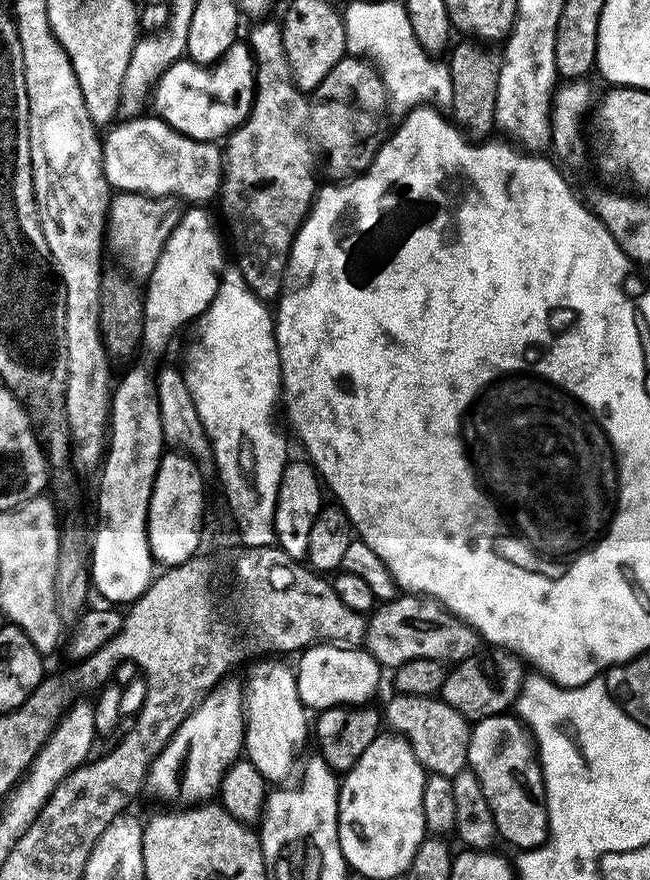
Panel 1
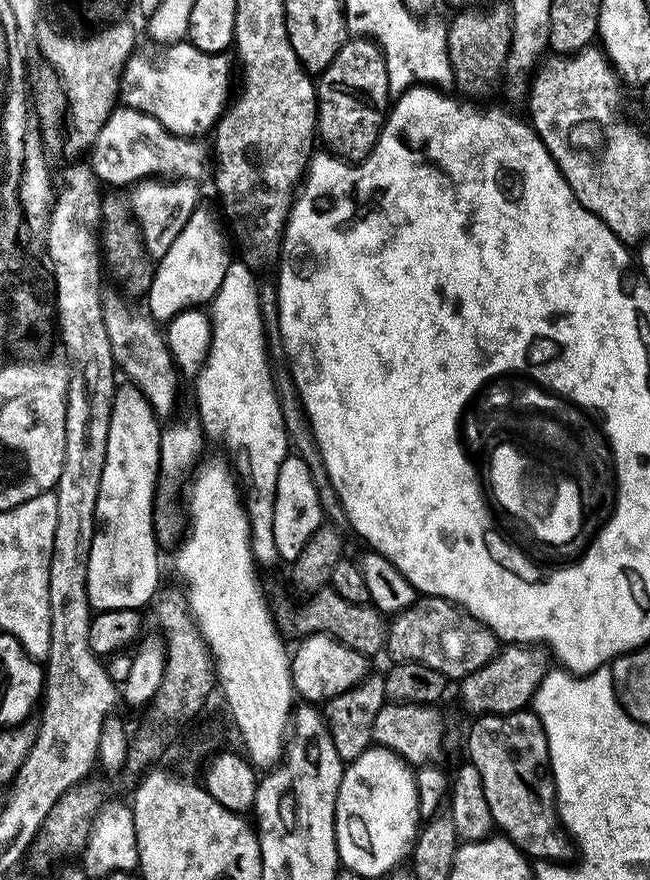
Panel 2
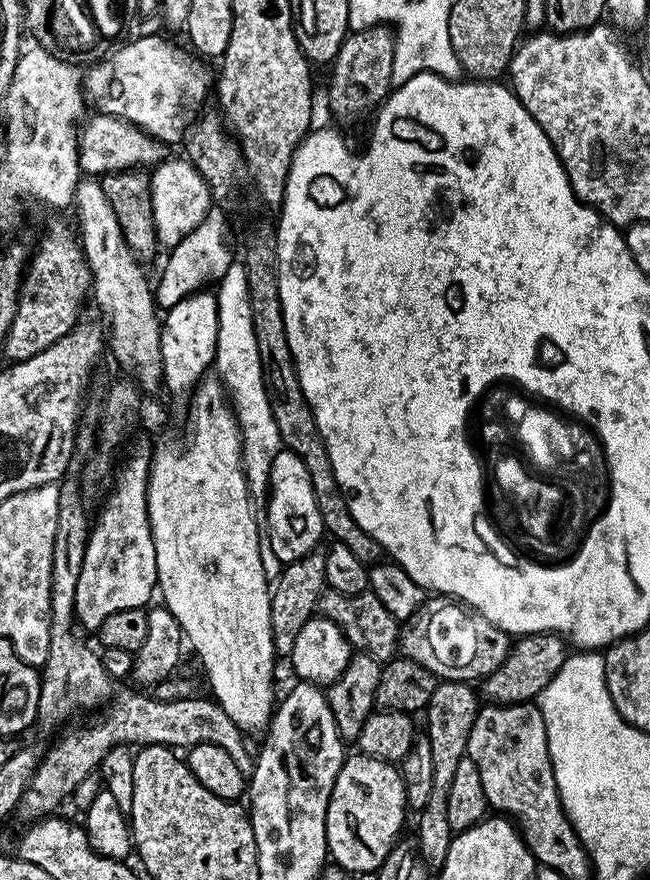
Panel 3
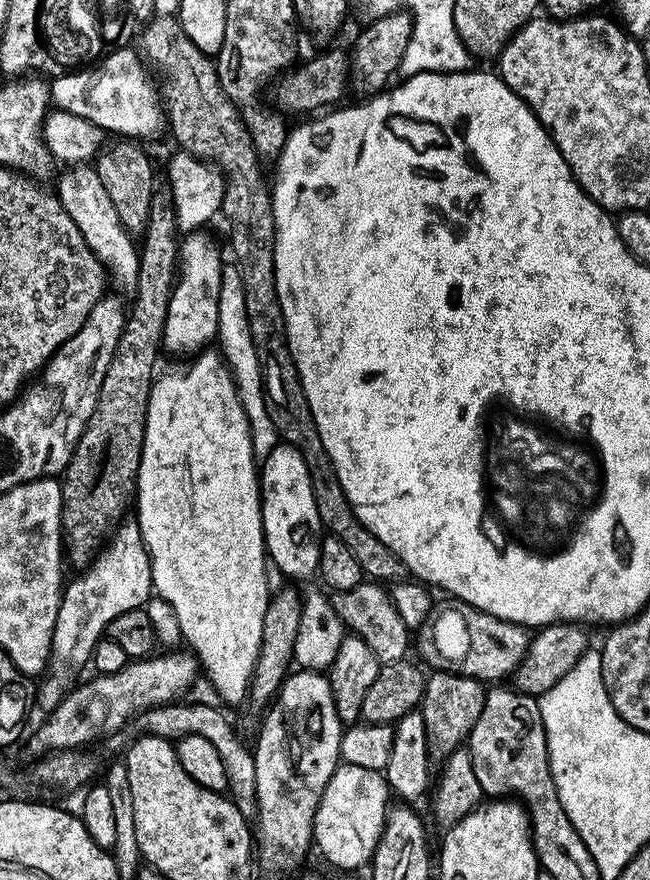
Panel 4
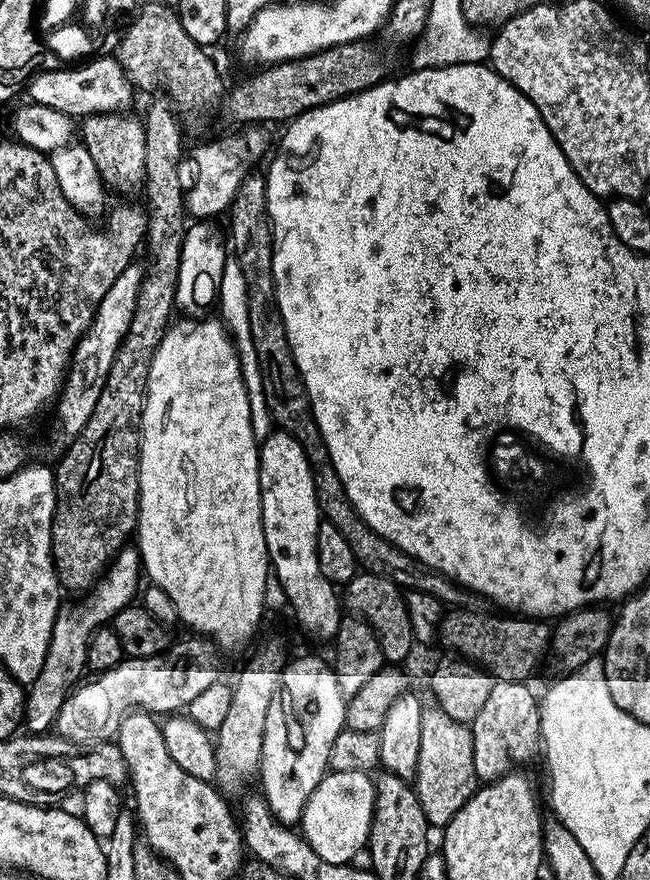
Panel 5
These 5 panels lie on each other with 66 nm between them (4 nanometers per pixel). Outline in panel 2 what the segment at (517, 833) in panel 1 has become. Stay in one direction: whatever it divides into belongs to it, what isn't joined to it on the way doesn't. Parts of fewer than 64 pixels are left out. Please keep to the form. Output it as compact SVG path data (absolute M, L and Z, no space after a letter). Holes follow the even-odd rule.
M521 710L519 712L507 712L506 714L498 714L490 716L480 714L475 717L476 720L472 724L472 729L468 732L468 756L467 759L476 767L478 774L482 774L482 790L486 790L486 803L490 805L490 814L492 815L492 823L503 835L507 836L510 842L514 842L514 846L518 846L521 852L529 858L535 858L540 862L564 862L569 858L568 844L570 848L570 837L564 831L560 817L556 811L556 785L552 782L552 770L548 767L548 743L546 742L546 734L542 730L542 722L531 710Z

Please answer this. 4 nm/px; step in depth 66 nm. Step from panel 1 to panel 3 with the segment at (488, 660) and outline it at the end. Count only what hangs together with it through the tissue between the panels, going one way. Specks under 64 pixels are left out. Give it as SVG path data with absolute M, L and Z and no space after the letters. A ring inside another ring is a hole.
M532 632L519 637L509 647L502 666L484 677L482 696L485 701L497 704L526 704L535 701L546 690L550 678L558 672L566 655L566 641L555 632Z

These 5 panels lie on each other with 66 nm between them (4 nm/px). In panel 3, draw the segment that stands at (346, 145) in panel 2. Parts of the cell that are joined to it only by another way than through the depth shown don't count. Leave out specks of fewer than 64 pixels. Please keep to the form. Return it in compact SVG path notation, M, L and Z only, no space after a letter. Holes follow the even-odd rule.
M386 23L370 25L368 29L357 32L349 31L330 65L332 77L328 80L328 108L342 123L348 124L363 116L371 117L374 110L384 103L394 84L391 66L395 40L393 29Z

